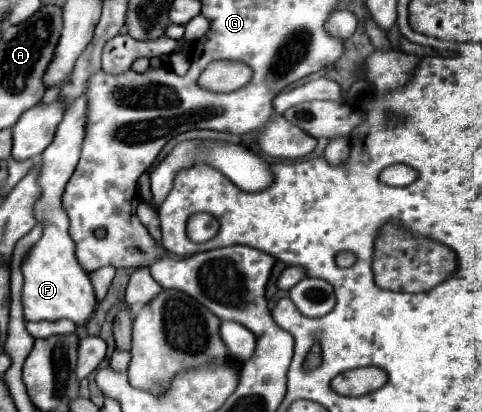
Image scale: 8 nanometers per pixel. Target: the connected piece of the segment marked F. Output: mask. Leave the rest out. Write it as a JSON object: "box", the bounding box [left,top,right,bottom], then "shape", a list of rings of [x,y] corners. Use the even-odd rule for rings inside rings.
{"box":[22,96,98,326],"shape":[[[80,96],[64,114],[62,122],[58,124],[56,136],[52,144],[42,152],[42,172],[40,172],[40,188],[42,196],[36,202],[36,220],[44,224],[44,234],[38,240],[38,244],[30,250],[30,256],[22,264],[24,274],[24,290],[22,290],[22,306],[24,306],[24,318],[30,322],[56,322],[56,320],[72,320],[76,326],[86,326],[92,318],[92,312],[98,304],[92,282],[88,274],[82,270],[76,258],[76,244],[72,242],[68,234],[70,220],[66,212],[62,210],[62,192],[66,182],[70,180],[78,160],[80,160],[80,148],[86,136],[86,98]]]}

